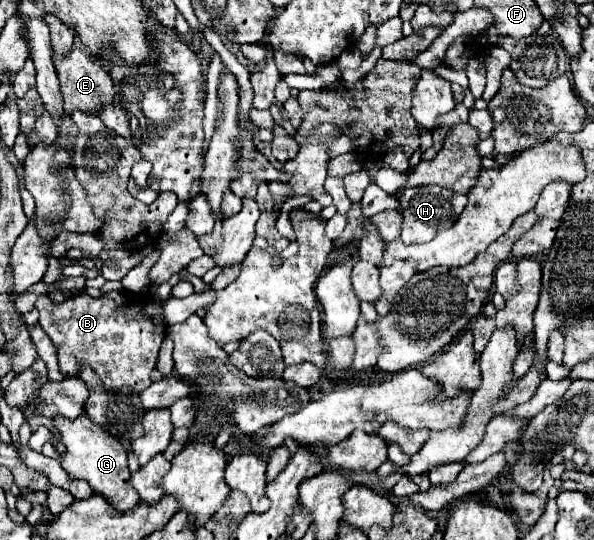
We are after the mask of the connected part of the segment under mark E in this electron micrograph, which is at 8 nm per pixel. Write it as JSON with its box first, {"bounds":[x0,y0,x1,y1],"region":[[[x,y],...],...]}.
{"bounds":[53,47,115,115],"region":[[[73,47],[69,55],[61,57],[57,53],[53,53],[53,63],[61,81],[61,93],[65,99],[65,113],[71,115],[75,111],[83,111],[87,115],[97,115],[101,107],[109,105],[115,99],[115,89],[113,89],[113,81],[109,77],[109,73],[101,67],[101,63],[85,51],[81,47]]]}

